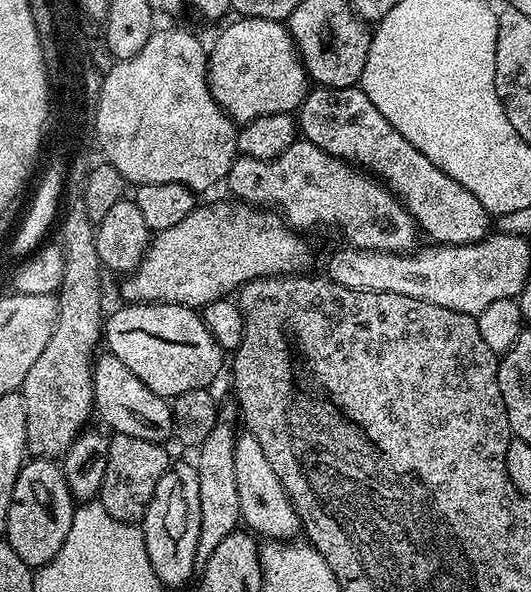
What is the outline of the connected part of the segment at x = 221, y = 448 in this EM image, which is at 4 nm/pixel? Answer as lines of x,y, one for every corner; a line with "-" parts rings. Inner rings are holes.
222,407
219,422
207,434
205,441
196,449
195,467
199,476
200,527
197,548
197,560
204,562
219,542
227,538
227,534
238,531
242,523
239,510
239,490
235,487
235,442
237,436
232,424
238,423
239,412
236,407

